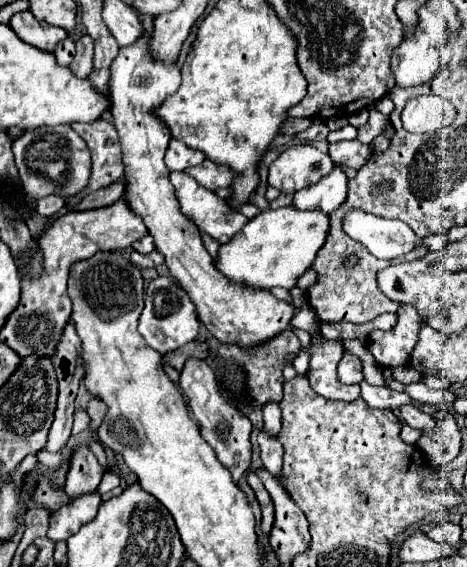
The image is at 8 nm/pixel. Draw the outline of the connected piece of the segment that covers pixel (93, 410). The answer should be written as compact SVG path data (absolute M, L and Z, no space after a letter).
M92 398L92 400L88 402L86 412L88 412L88 416L92 418L90 430L96 430L96 428L102 424L102 418L104 418L104 412L106 412L106 404L104 404L100 398Z

